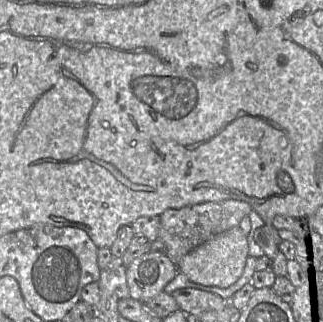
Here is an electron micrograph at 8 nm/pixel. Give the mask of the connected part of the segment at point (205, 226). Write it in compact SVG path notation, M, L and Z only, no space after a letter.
M223 200L167 209L160 215L158 238L166 245L166 256L176 266L183 256L212 237L239 225L252 207L241 200Z

